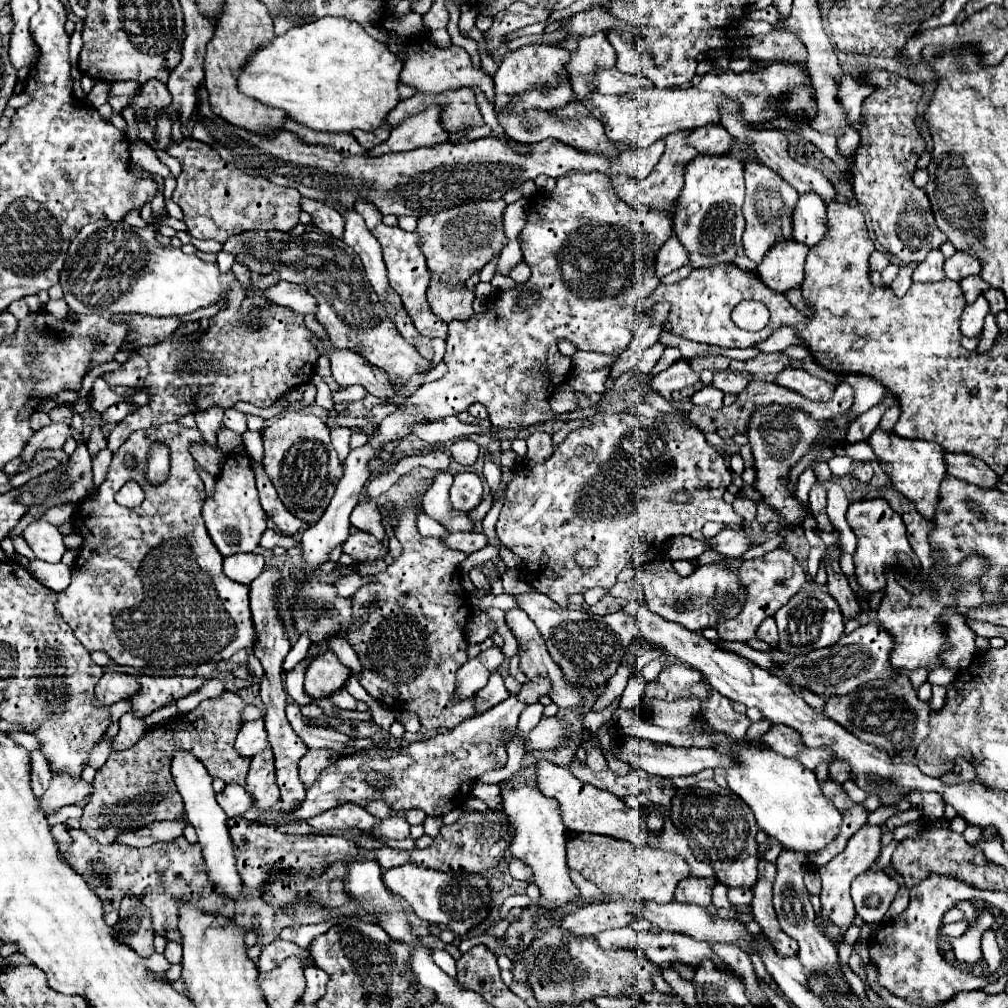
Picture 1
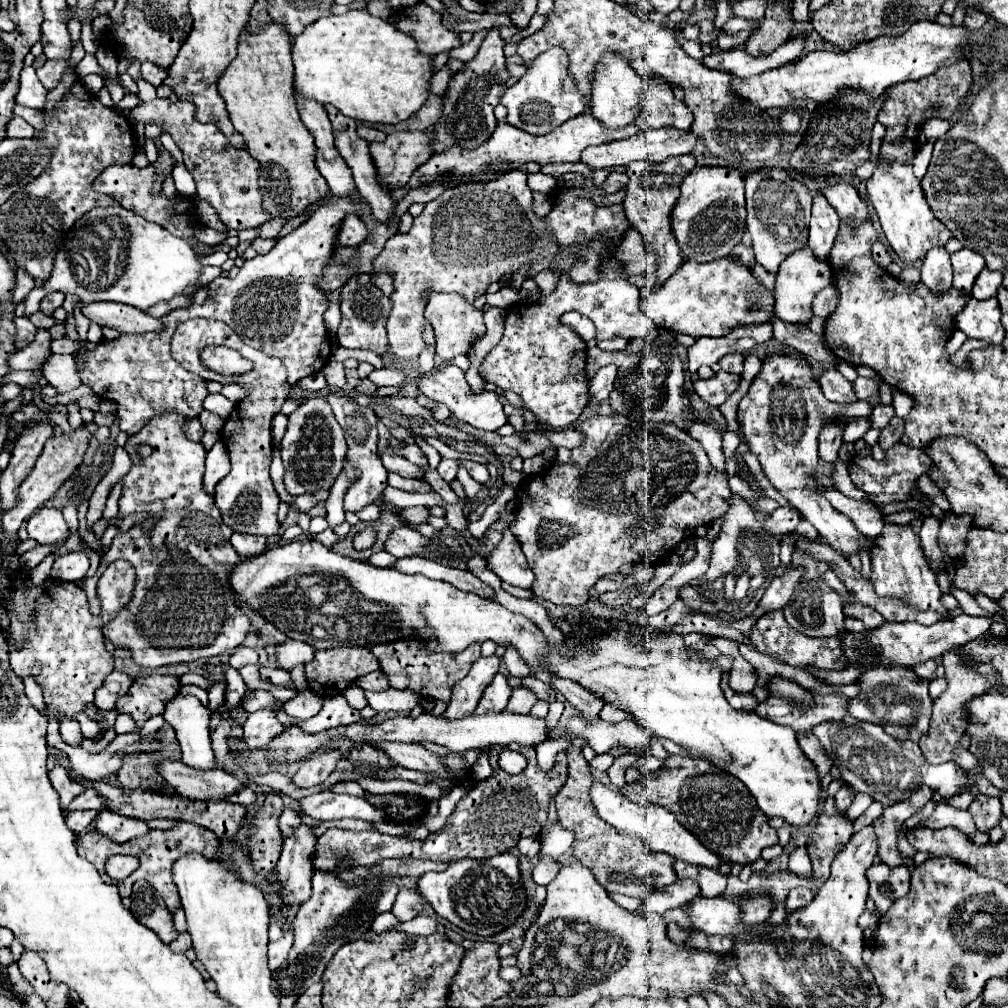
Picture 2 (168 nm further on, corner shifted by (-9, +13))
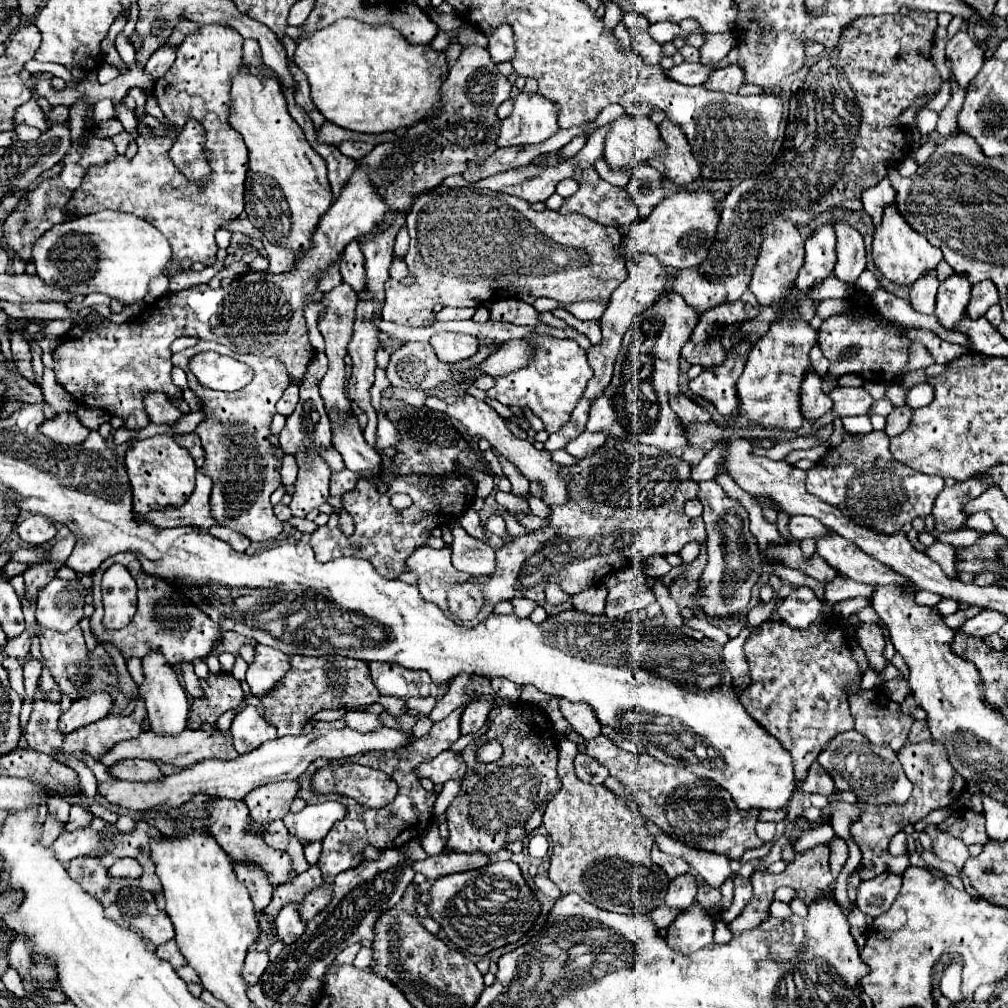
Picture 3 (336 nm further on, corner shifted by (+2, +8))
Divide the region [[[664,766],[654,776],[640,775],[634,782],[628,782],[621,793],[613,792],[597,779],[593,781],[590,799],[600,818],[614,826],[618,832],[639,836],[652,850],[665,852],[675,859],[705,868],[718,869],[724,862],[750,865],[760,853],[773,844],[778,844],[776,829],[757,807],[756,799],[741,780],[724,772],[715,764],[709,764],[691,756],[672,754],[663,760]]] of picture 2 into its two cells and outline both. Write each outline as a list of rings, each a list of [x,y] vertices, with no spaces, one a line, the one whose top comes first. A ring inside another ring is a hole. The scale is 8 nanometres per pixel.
[[[672,754],[663,760],[664,766],[654,773],[654,776],[644,777],[640,775],[634,782],[628,782],[621,788],[623,796],[628,800],[640,804],[640,806],[656,805],[672,812],[676,820],[687,828],[700,843],[714,852],[717,856],[722,856],[725,862],[730,864],[750,865],[750,863],[760,857],[760,853],[773,844],[778,844],[776,829],[769,824],[769,819],[764,812],[757,807],[756,799],[748,791],[741,780],[736,779],[728,772],[724,772],[715,764],[709,764],[691,756],[680,756]]]
[[[597,779],[593,781],[590,799],[600,818],[614,826],[618,832],[639,836],[639,839],[644,840],[644,843],[652,850],[665,852],[683,862],[711,869],[718,869],[725,862],[722,856],[717,856],[705,848],[691,832],[688,832],[687,828],[676,820],[676,816],[672,815],[672,812],[661,806],[640,806],[640,804],[628,800],[627,796],[623,796],[622,793],[613,792]]]

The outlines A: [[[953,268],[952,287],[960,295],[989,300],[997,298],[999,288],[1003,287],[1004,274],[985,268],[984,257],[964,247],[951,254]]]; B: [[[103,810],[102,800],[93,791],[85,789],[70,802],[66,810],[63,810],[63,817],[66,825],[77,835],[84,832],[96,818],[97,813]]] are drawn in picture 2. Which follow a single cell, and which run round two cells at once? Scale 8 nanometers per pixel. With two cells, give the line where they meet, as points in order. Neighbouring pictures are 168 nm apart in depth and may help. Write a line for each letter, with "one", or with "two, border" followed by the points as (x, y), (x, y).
A: two, border (984, 266), (971, 287), (971, 296)
B: two, border (97, 812), (94, 810), (74, 810), (65, 819)

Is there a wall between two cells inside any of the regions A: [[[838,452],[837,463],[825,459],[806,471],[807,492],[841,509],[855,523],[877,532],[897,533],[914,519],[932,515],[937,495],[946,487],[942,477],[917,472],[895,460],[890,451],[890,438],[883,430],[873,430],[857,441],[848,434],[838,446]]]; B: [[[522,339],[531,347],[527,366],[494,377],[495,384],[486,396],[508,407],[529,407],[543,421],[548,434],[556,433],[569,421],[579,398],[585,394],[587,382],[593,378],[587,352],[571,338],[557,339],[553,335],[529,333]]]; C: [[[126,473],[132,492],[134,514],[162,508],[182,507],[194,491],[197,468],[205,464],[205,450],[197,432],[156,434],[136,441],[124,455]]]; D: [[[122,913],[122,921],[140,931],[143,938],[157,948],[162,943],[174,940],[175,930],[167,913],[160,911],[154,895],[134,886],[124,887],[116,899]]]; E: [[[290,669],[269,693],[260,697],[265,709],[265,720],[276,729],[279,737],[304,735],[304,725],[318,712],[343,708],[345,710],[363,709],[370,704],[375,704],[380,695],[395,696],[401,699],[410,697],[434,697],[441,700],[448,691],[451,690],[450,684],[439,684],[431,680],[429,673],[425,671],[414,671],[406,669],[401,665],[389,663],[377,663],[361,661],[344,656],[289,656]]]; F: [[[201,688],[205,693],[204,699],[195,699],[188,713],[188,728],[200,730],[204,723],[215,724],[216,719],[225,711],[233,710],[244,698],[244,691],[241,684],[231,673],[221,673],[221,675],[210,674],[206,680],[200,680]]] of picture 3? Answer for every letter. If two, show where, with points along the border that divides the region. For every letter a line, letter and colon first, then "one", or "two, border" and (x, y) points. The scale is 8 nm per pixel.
A: one
B: one
C: two, border (175, 435), (175, 439), (192, 456), (197, 467)
D: one
E: two, border (368, 663), (369, 676), (380, 693)
F: one

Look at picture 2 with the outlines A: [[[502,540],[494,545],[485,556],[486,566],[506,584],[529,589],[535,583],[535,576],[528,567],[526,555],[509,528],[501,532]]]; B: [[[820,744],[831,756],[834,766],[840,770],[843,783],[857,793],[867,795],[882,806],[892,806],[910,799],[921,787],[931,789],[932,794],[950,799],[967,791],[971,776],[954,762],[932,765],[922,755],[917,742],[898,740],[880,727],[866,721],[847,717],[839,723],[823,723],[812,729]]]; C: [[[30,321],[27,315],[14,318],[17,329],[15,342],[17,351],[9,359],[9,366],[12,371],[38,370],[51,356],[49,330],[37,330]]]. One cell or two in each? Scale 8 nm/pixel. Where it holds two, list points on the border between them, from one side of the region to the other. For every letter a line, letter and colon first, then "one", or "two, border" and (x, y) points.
A: one
B: one
C: two, border (37, 330), (33, 340), (26, 347), (17, 349)

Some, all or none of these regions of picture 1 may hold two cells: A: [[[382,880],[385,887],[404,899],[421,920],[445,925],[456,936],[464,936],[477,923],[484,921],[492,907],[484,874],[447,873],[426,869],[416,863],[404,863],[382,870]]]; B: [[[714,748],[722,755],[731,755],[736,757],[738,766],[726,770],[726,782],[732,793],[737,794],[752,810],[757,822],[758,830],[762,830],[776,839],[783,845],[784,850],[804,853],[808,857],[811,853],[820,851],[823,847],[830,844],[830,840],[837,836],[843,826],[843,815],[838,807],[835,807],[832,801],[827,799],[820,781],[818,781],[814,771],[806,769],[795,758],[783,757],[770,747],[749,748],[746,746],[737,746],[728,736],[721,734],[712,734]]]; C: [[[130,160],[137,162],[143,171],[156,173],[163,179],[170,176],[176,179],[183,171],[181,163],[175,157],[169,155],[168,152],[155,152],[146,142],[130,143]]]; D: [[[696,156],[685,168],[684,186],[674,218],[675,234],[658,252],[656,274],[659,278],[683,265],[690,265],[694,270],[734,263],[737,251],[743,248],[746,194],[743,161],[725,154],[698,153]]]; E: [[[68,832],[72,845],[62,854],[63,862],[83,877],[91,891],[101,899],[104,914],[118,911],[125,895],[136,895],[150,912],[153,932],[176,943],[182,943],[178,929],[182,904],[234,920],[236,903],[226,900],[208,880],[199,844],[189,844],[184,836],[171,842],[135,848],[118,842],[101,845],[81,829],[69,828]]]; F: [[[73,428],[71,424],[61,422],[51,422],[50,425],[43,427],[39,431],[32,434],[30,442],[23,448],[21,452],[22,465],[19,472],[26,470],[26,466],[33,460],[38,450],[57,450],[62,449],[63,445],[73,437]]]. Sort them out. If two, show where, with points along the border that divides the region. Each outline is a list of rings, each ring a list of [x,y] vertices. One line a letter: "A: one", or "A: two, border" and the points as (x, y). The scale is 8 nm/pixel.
A: one
B: one
C: two, border (156, 152), (157, 158), (172, 175)
D: two, border (674, 235), (689, 251), (688, 264)
E: one
F: one

